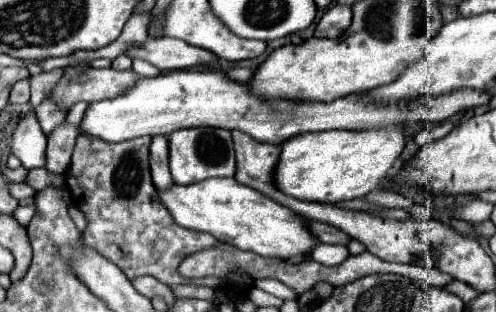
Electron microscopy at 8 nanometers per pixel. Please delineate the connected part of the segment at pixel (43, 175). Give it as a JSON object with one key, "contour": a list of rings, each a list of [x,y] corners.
{"contour":[[[33,169],[33,171],[29,171],[29,177],[27,177],[25,183],[31,185],[35,191],[43,191],[47,185],[63,187],[65,179],[63,179],[63,175],[53,175],[53,173],[45,171],[45,169]]]}

